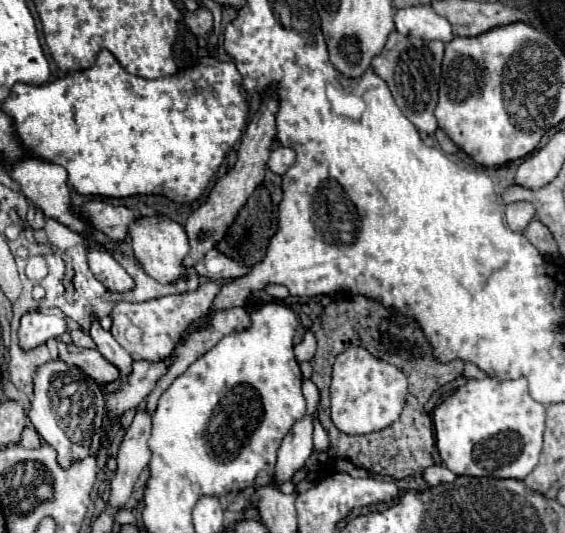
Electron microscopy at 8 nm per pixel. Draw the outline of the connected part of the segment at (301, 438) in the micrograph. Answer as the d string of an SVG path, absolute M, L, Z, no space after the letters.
M304 380L302 392L306 398L306 414L294 424L294 428L284 436L280 450L278 450L278 462L274 472L274 484L286 482L292 478L292 474L306 464L306 460L312 456L312 432L314 432L314 418L316 408L320 402L320 392L312 380Z

